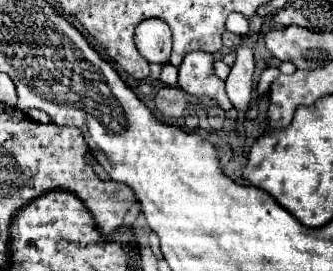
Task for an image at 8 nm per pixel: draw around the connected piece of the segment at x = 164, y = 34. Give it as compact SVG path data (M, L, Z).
M159 19L139 23L135 31L135 45L149 63L167 63L171 53L171 29Z

